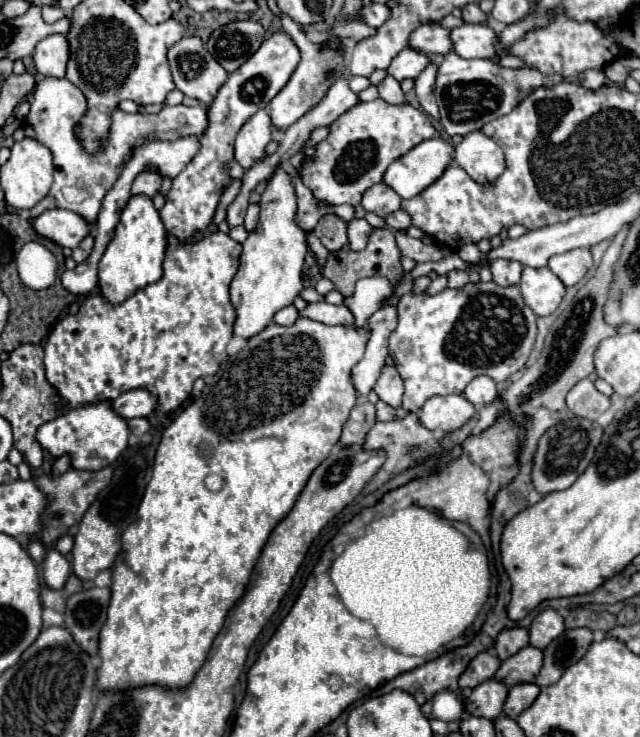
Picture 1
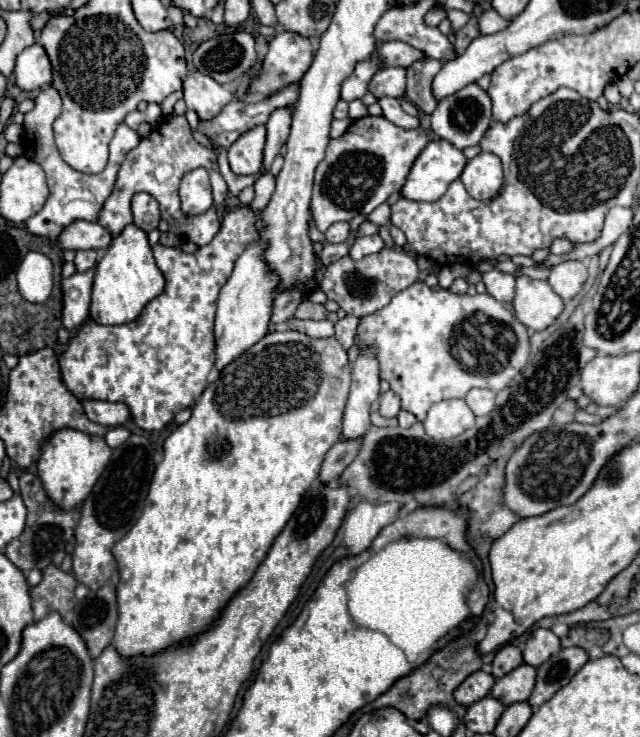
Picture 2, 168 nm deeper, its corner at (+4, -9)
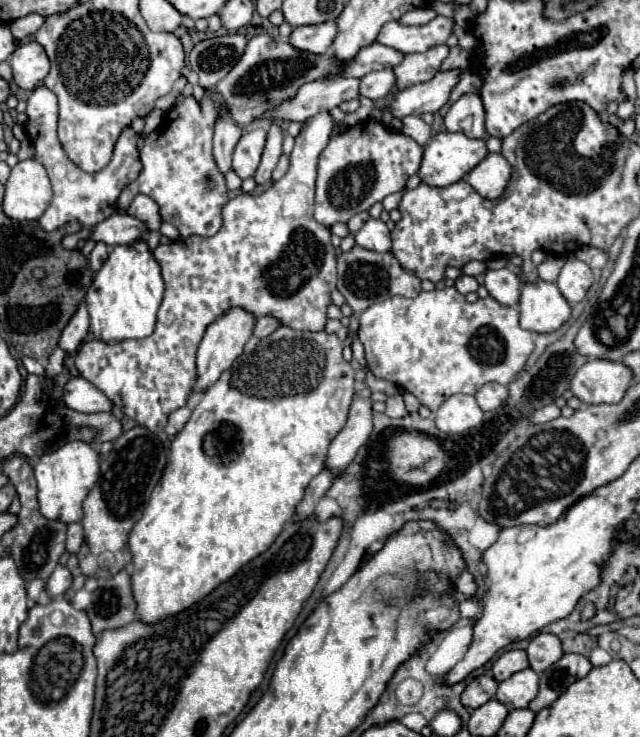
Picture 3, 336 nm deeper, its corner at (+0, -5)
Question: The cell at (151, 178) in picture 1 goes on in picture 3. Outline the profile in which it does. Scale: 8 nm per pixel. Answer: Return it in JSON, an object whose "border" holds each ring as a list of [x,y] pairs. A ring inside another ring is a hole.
{"border":[[[136,195],[136,199],[128,207],[128,215],[140,219],[144,223],[146,231],[160,229],[160,225],[162,225],[160,209],[158,209],[156,201],[152,197],[148,197],[148,195]]]}

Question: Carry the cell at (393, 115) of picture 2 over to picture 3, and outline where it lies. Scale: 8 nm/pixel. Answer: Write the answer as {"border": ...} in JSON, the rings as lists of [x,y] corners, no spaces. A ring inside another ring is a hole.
{"border":[[[406,115],[402,119],[402,129],[404,135],[416,139],[420,145],[426,145],[430,139],[430,125],[426,125],[418,115]]]}

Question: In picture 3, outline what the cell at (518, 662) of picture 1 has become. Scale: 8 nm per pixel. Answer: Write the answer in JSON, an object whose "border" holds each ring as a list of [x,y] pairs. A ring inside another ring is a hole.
{"border":[[[530,667],[524,671],[518,671],[516,675],[510,675],[498,685],[496,699],[504,703],[508,709],[518,709],[518,707],[528,707],[528,703],[536,697],[538,693],[538,675]]]}

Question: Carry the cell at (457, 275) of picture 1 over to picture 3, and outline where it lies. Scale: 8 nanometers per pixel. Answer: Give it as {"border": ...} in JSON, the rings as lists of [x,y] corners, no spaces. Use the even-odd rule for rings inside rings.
{"border":[[[460,275],[460,277],[456,279],[454,287],[456,287],[462,295],[466,295],[466,293],[470,293],[470,291],[476,291],[476,289],[478,289],[478,283],[476,283],[476,279],[470,277],[470,275]]]}

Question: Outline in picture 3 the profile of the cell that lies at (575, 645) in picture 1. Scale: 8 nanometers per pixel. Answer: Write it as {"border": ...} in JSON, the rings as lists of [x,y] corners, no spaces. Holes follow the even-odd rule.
{"border":[[[564,653],[560,661],[556,661],[552,667],[540,673],[540,691],[532,699],[530,709],[540,711],[552,705],[566,691],[570,683],[588,675],[590,669],[592,669],[592,663],[588,661],[588,657],[580,653]]]}

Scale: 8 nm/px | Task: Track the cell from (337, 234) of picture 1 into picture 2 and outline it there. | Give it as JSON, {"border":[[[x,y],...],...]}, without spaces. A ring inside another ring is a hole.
{"border":[[[340,221],[340,223],[334,223],[332,227],[328,227],[326,241],[328,243],[342,243],[348,239],[348,235],[350,235],[350,223]]]}

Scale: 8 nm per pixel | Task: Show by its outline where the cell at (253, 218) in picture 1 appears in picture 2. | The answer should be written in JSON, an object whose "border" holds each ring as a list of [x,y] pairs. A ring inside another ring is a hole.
{"border":[[[262,173],[258,177],[258,181],[254,183],[254,189],[256,189],[256,197],[252,201],[252,209],[254,211],[260,211],[268,205],[270,197],[272,197],[272,191],[274,191],[274,183],[276,183],[276,177],[272,173]]]}

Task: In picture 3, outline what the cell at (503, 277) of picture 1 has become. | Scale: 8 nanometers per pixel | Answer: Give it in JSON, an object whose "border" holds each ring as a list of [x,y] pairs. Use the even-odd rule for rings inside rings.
{"border":[[[488,269],[486,281],[484,281],[488,293],[502,305],[516,307],[520,299],[520,279],[508,269]]]}

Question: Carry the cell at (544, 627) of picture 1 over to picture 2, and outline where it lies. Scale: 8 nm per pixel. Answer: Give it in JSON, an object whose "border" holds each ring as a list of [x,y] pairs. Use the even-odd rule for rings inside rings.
{"border":[[[536,629],[526,641],[524,663],[532,667],[540,667],[558,651],[560,651],[560,639],[550,629]]]}

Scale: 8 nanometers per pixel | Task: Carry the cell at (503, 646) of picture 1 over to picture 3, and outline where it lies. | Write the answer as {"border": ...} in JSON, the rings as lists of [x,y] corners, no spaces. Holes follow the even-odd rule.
{"border":[[[510,649],[506,653],[502,653],[496,663],[492,665],[492,673],[494,673],[494,679],[496,681],[504,681],[508,679],[512,673],[516,671],[522,671],[528,667],[528,657],[526,657],[526,651],[522,649]]]}

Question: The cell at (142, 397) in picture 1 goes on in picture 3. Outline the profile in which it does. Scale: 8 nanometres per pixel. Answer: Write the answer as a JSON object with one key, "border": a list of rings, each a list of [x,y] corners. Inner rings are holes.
{"border":[[[74,377],[64,385],[64,403],[80,413],[102,413],[112,411],[112,401],[96,389],[92,383],[88,383],[84,377]]]}

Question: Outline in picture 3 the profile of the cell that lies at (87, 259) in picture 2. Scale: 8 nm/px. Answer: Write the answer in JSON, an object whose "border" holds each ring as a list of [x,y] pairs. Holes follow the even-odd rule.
{"border":[[[96,243],[96,247],[92,249],[92,253],[88,257],[88,263],[90,263],[92,273],[96,273],[102,267],[102,263],[106,261],[106,257],[108,257],[108,247],[104,243]]]}

